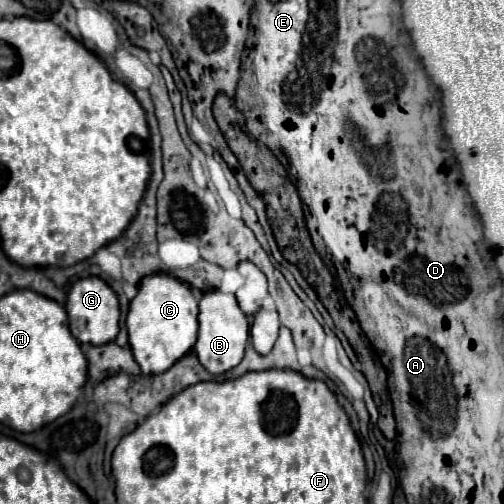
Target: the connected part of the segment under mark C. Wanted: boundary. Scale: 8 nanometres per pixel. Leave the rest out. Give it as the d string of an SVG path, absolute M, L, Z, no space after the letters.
M166 273L146 275L138 283L138 293L130 301L126 327L134 359L138 361L142 373L162 373L194 347L198 333L196 315L198 301L188 283Z

